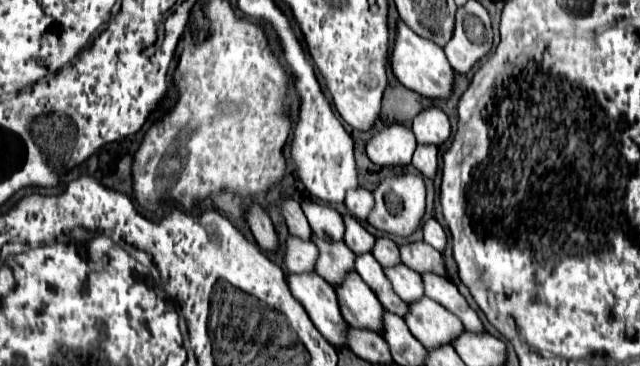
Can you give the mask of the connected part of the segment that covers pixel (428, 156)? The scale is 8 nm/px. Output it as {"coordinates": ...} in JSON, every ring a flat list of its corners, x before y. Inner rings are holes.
{"coordinates":[[418,145,412,157,412,165,426,177,434,177,438,169,438,149,434,145]]}

